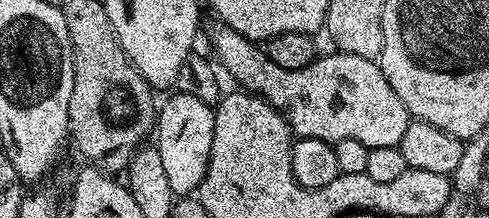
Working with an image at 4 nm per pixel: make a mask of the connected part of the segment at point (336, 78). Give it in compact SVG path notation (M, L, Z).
M214 23L210 29L210 45L214 48L213 56L218 56L217 64L226 68L226 73L234 81L239 81L241 88L256 97L262 97L281 117L290 125L291 134L295 138L307 137L308 139L324 139L328 142L336 142L340 139L357 139L364 143L364 147L375 149L376 147L392 147L398 145L400 139L404 139L404 131L408 131L412 120L410 113L400 103L400 95L392 91L392 83L384 75L381 65L377 60L330 51L327 57L315 56L308 67L296 67L296 71L288 71L272 63L272 59L266 54L265 48L259 47L255 42L230 27L221 23Z

